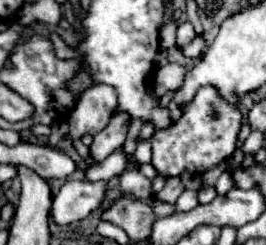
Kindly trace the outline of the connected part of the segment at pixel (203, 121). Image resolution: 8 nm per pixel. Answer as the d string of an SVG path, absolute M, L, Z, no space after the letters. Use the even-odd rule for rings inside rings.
M214 86L200 88L176 124L154 132L152 166L160 172L160 176L152 180L154 192L158 192L164 186L164 180L168 176L178 176L186 168L190 172L202 172L210 166L216 166L224 158L228 158L236 150L240 118L242 118L242 112L236 106L226 104L218 96Z

